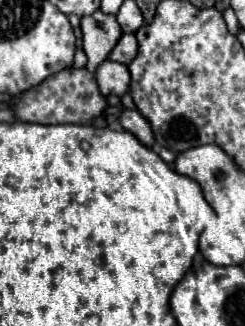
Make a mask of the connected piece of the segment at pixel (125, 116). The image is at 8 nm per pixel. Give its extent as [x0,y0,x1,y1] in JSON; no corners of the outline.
[120,110,154,148]

